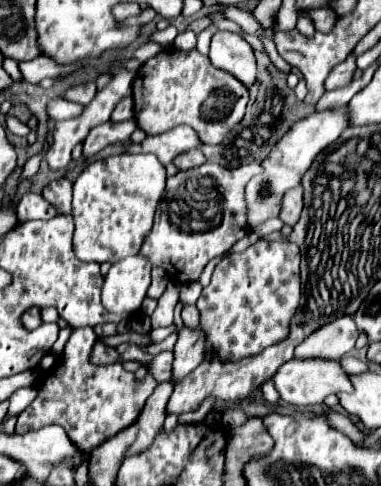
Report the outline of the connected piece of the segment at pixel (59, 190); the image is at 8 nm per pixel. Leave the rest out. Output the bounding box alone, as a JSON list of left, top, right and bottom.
[43,178,73,216]

